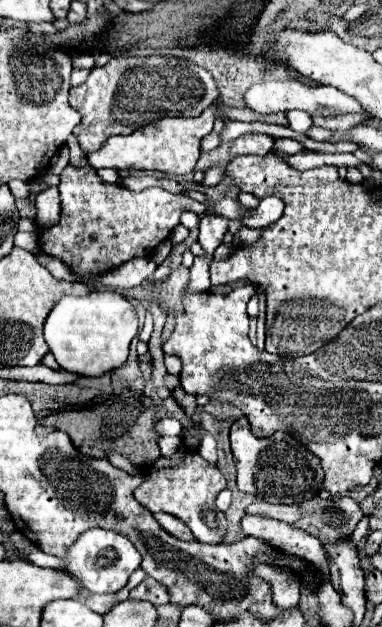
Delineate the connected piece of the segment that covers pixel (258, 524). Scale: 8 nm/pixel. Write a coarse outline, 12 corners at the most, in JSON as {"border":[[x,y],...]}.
{"border":[[244,516],[240,528],[286,554],[312,562],[330,580],[320,540],[264,516]]}

